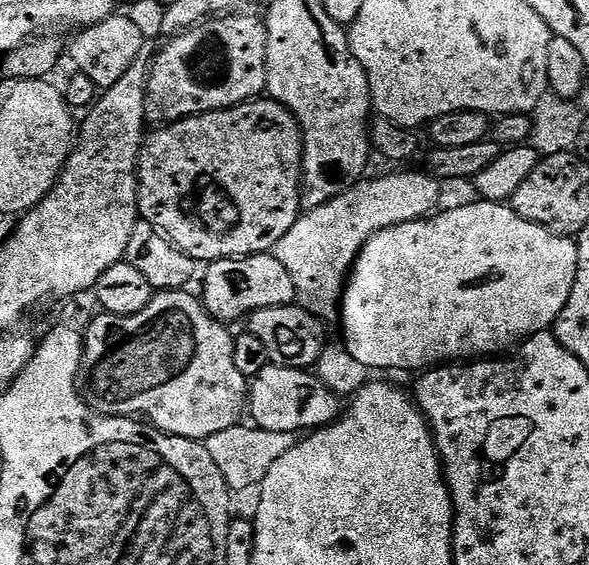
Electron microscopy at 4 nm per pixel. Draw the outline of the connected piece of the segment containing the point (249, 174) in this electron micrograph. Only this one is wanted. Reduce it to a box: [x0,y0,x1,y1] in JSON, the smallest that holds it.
[138,97,304,265]

